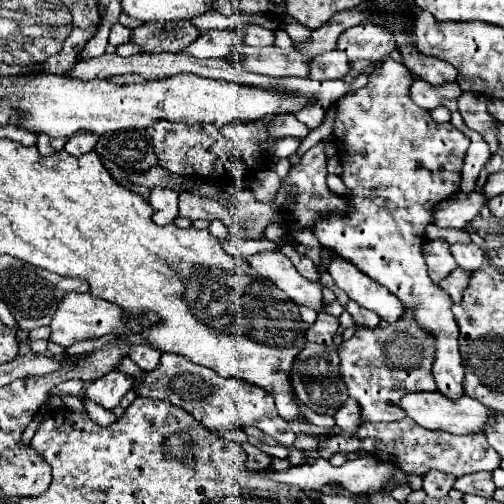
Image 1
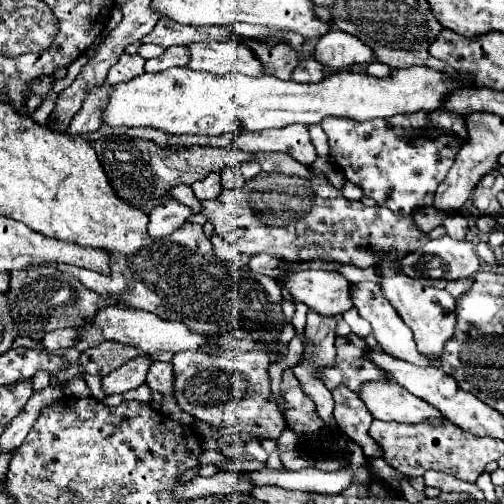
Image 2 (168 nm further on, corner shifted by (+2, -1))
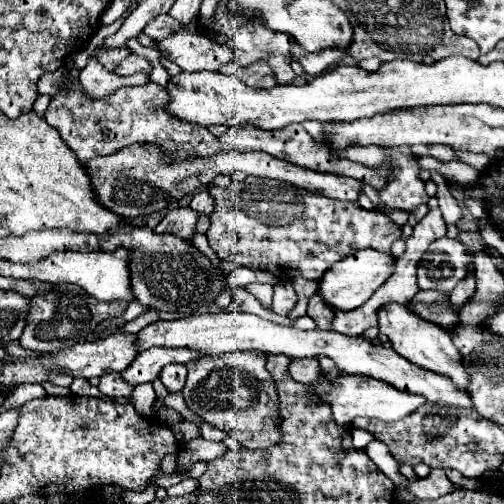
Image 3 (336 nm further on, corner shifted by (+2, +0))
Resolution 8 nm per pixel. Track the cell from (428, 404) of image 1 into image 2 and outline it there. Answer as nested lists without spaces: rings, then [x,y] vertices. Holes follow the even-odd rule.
[[[388,380],[366,382],[360,388],[358,396],[376,420],[418,424],[428,418],[442,418],[434,406]]]

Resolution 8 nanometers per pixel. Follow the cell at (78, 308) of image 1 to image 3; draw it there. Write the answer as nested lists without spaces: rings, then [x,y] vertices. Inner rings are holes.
[[[232,311],[232,313],[218,313],[218,315],[192,315],[184,319],[174,319],[174,321],[154,321],[146,325],[138,335],[136,335],[136,349],[144,351],[150,347],[188,347],[192,351],[204,353],[204,355],[222,355],[228,351],[262,351],[262,353],[284,353],[292,359],[296,357],[320,357],[326,355],[330,357],[336,367],[342,373],[354,373],[354,375],[366,375],[374,377],[380,381],[386,381],[388,385],[416,393],[426,397],[432,403],[448,403],[454,407],[464,407],[464,409],[474,409],[472,399],[464,389],[458,389],[452,379],[420,369],[418,365],[412,365],[410,361],[404,361],[396,351],[382,347],[382,345],[372,345],[364,337],[348,337],[338,331],[322,331],[322,329],[312,329],[312,331],[302,331],[294,325],[278,325],[272,321],[266,321],[254,313],[244,313],[244,311]]]

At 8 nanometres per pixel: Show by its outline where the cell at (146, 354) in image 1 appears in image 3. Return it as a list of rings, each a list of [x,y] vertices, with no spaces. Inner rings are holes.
[[[172,363],[172,365],[166,365],[160,373],[160,381],[164,383],[164,387],[168,389],[168,393],[178,393],[182,391],[184,387],[184,381],[186,381],[186,367],[184,365],[178,365],[178,363]]]

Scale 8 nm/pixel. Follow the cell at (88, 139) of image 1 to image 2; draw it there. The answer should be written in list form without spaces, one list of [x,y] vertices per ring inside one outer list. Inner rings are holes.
[[[104,82],[104,84],[88,90],[88,94],[82,102],[82,108],[78,110],[78,114],[72,118],[72,122],[68,126],[68,134],[78,136],[84,132],[96,132],[102,126],[102,122],[100,122],[100,98],[104,98],[104,90],[108,90],[108,86],[112,86],[112,84]]]

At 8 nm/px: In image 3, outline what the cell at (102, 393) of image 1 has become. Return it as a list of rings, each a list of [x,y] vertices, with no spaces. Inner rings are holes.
[[[152,347],[136,355],[136,359],[124,369],[122,381],[130,385],[140,385],[140,383],[150,383],[160,375],[160,369],[170,365],[170,363],[186,363],[200,357],[200,353],[192,349],[162,349],[162,347]]]

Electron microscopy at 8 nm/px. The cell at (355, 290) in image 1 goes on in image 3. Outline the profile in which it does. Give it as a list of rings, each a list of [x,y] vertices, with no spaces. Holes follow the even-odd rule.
[[[388,303],[378,311],[378,331],[382,335],[386,335],[388,341],[392,343],[392,349],[398,355],[402,355],[404,359],[408,359],[410,363],[414,363],[426,371],[446,375],[454,381],[454,385],[460,385],[460,389],[466,389],[468,373],[464,373],[464,367],[460,365],[460,351],[454,347],[450,335],[442,327],[420,319],[404,305]]]

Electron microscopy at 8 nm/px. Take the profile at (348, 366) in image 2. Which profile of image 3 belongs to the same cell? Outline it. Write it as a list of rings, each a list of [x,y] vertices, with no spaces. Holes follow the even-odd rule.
[[[292,359],[290,371],[292,371],[292,377],[296,381],[306,383],[306,385],[316,383],[320,379],[320,375],[322,375],[322,369],[320,369],[316,359]]]

